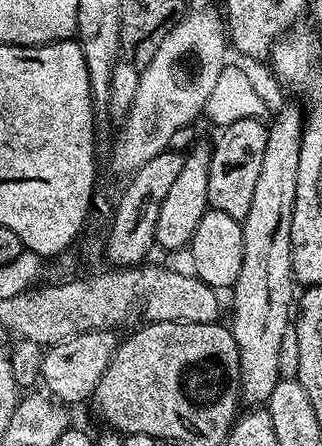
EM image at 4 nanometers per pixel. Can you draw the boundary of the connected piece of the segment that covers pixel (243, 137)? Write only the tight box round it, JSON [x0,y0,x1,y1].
[207,117,267,223]

